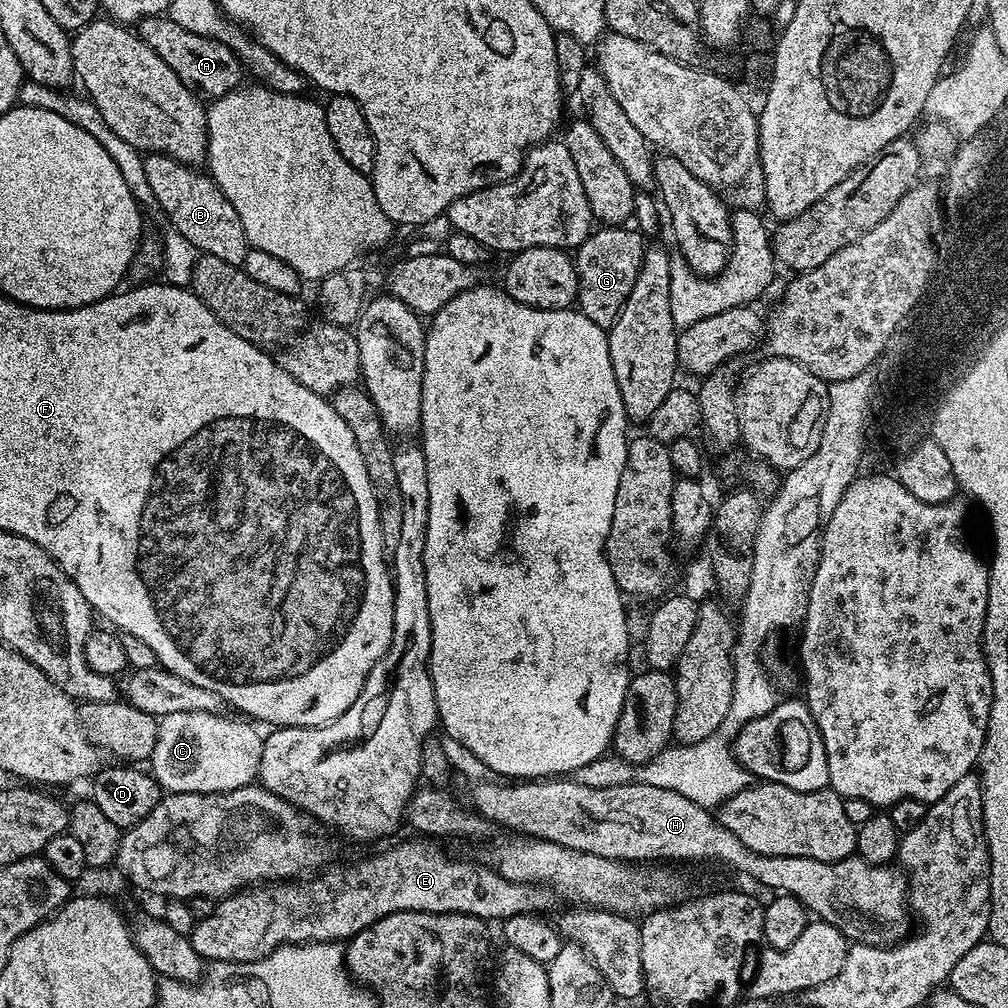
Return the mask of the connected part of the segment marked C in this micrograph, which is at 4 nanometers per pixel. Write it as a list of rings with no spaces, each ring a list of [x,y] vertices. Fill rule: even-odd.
[[[182,710],[180,714],[159,717],[158,742],[154,742],[150,771],[165,793],[229,792],[245,788],[259,777],[264,745],[261,729],[228,715]]]

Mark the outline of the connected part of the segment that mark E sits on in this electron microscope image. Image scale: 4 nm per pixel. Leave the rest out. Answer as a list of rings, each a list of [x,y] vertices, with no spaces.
[[[412,839],[416,840],[408,840],[405,844],[396,844],[393,848],[388,848],[385,852],[378,853],[377,856],[368,856],[365,860],[358,861],[357,864],[344,864],[341,868],[328,866],[323,870],[317,871],[315,874],[309,875],[307,878],[294,879],[287,882],[264,882],[259,886],[242,888],[239,892],[232,893],[231,896],[223,897],[217,903],[216,909],[209,917],[197,920],[196,925],[192,927],[190,939],[194,950],[205,962],[215,962],[217,960],[221,960],[222,962],[254,962],[258,958],[270,954],[274,949],[281,948],[283,944],[317,944],[318,942],[326,942],[327,940],[347,942],[362,930],[366,930],[366,926],[370,926],[390,914],[398,914],[399,912],[457,912],[463,916],[477,916],[477,918],[485,922],[493,922],[492,920],[502,922],[514,914],[544,910],[540,908],[548,908],[552,904],[552,896],[554,897],[553,889],[545,885],[523,884],[522,881],[511,881],[510,878],[502,878],[502,874],[498,874],[496,869],[487,863],[484,863],[484,865],[475,864],[472,860],[451,860],[446,853],[439,852],[438,849],[430,845],[433,843],[430,843],[427,839]]]

